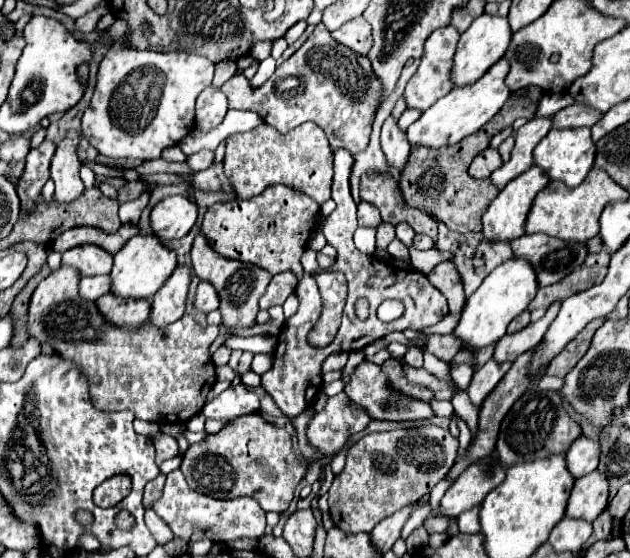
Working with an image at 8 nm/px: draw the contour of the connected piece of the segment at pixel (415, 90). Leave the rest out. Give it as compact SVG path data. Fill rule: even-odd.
M442 27L436 29L430 37L428 43L424 47L424 55L422 55L422 63L418 67L418 71L414 73L414 77L408 81L404 97L408 101L408 107L412 109L420 109L426 111L430 105L434 105L440 97L444 97L446 93L452 91L452 79L450 79L450 69L452 69L452 59L456 53L456 43L460 39L460 31L456 27Z

